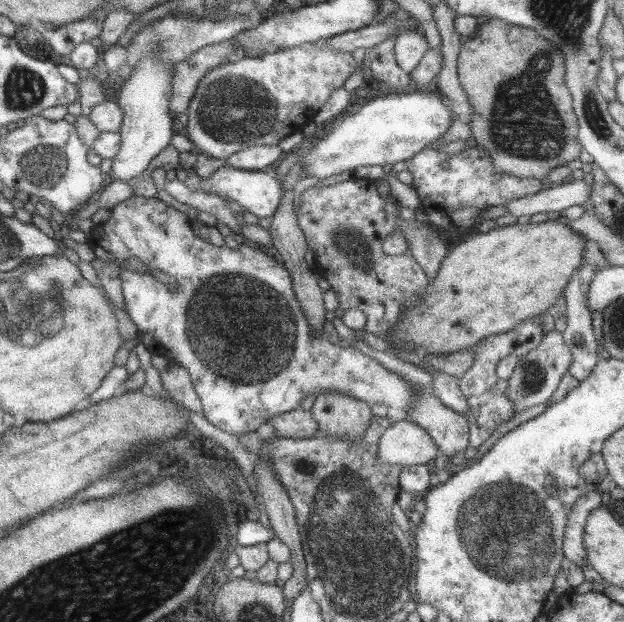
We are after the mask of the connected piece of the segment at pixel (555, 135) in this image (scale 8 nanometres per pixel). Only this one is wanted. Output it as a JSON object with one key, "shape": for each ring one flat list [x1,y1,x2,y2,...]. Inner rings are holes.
{"shape":[[489,18,472,35,462,39,456,59,456,72,471,105,471,143,488,153,497,171,515,177,539,179,547,184,549,169,578,159,582,147,577,140,578,125,571,107,571,94,563,78,563,54,547,39,539,35,535,37,535,30]]}

